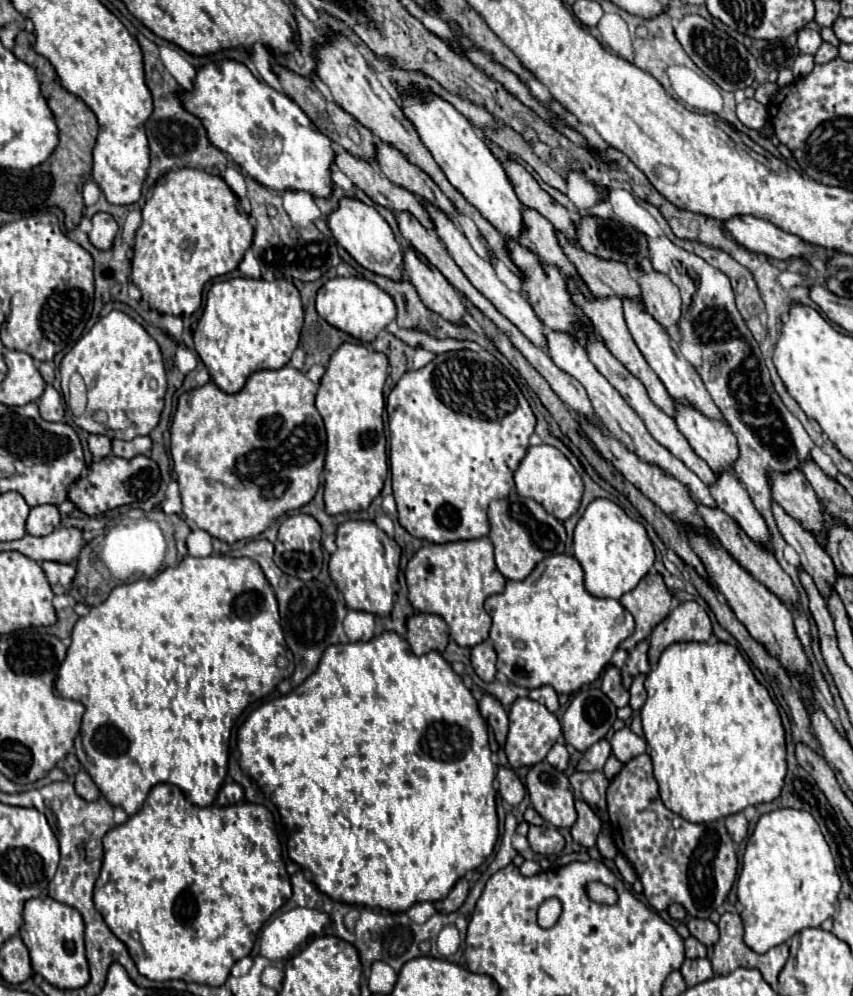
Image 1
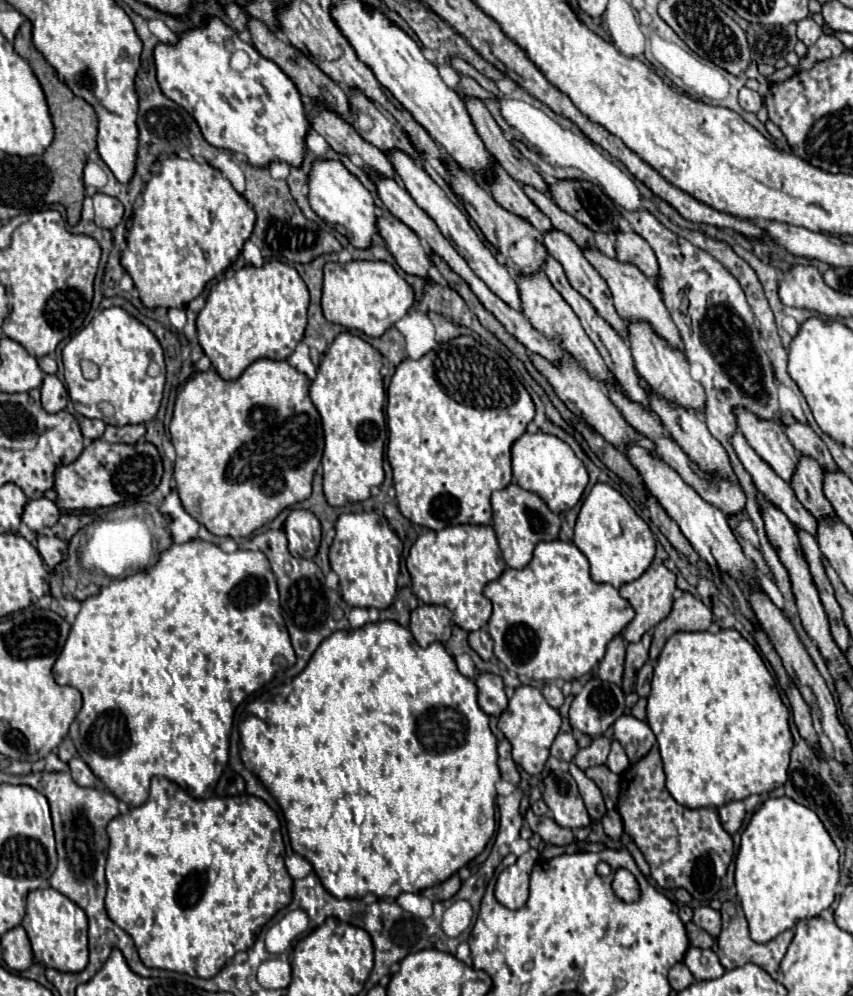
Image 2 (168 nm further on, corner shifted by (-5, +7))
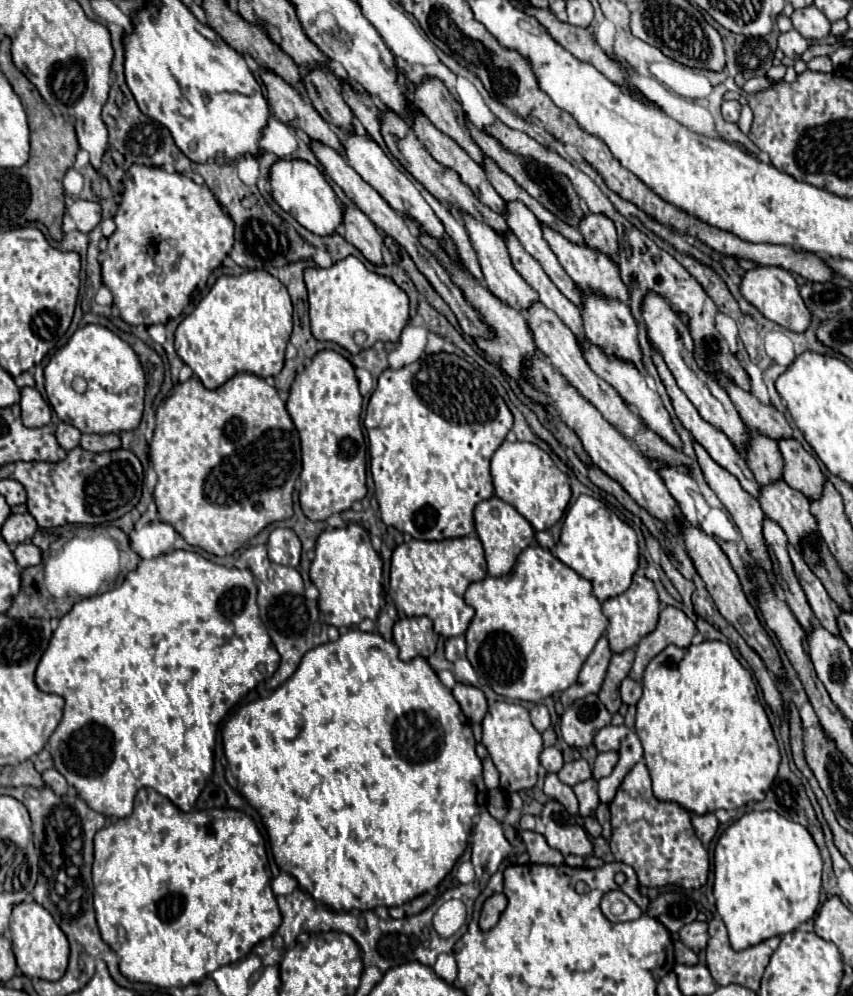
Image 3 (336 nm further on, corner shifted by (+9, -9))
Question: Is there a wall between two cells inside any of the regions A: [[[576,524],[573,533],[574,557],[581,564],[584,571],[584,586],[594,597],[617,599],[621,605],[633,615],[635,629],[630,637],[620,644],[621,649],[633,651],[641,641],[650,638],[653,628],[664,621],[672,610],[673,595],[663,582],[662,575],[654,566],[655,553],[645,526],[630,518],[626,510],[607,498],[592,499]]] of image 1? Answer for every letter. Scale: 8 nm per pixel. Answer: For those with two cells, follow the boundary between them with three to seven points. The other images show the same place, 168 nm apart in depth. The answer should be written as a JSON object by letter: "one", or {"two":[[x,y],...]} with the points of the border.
{"A":{"two":[[652,569],[636,585],[617,599]]}}

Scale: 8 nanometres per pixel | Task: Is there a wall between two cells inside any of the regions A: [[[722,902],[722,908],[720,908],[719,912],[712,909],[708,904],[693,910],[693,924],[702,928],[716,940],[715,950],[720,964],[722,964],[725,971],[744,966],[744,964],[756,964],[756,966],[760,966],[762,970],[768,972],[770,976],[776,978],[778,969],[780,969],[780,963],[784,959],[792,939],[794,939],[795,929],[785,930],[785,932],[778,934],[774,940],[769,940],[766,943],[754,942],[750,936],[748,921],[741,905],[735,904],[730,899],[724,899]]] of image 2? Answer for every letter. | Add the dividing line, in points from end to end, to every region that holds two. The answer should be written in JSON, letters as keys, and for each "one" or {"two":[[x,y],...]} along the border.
{"A":{"two":[[720,911],[720,930],[716,939]]}}

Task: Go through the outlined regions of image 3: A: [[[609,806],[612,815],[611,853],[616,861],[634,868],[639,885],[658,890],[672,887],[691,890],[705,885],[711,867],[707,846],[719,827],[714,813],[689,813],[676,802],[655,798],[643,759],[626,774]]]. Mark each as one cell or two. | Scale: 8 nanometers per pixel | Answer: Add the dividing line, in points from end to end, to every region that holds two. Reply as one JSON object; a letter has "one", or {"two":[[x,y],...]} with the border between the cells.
{"A":{"two":[[690,813],[689,817],[694,833],[706,847]]}}

